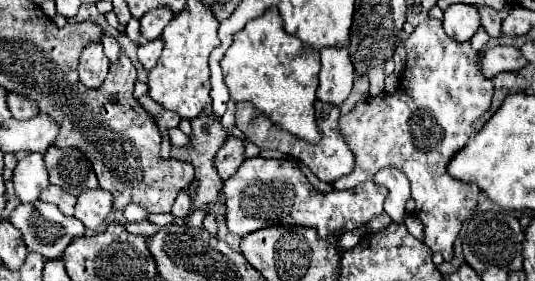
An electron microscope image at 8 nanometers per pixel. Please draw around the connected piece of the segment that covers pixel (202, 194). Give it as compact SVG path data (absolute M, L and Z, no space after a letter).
M197 116L195 120L191 120L191 136L189 136L189 146L185 148L171 148L171 158L181 160L181 162L189 162L195 168L195 178L197 178L197 190L195 190L195 210L205 210L205 206L209 204L225 204L225 196L223 196L223 180L217 174L215 168L215 154L217 150L225 144L227 140L227 132L221 126L219 120L215 120L213 116Z

